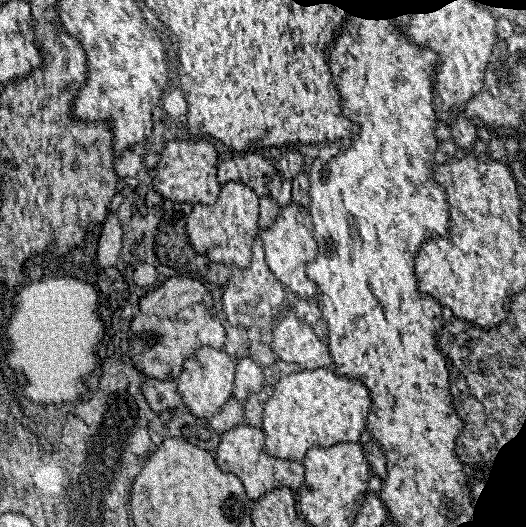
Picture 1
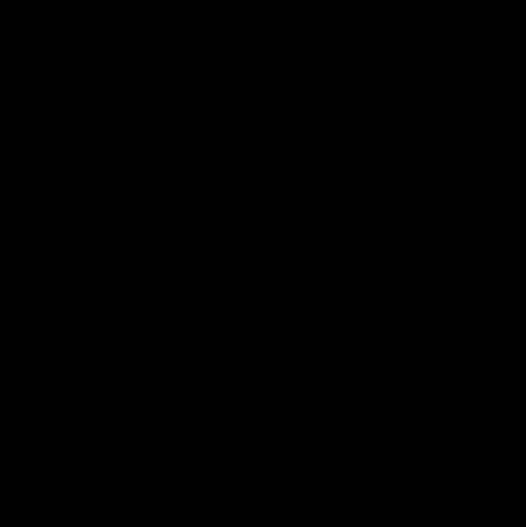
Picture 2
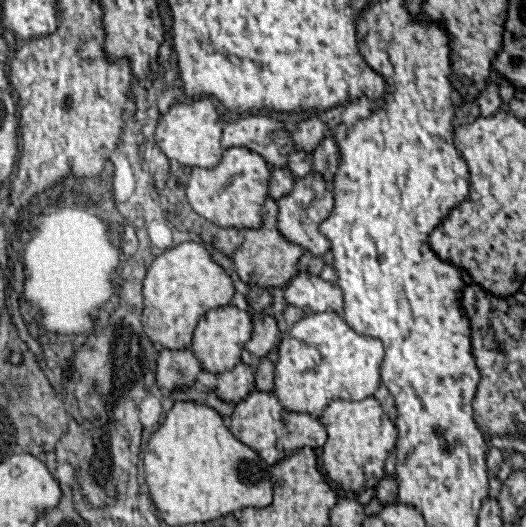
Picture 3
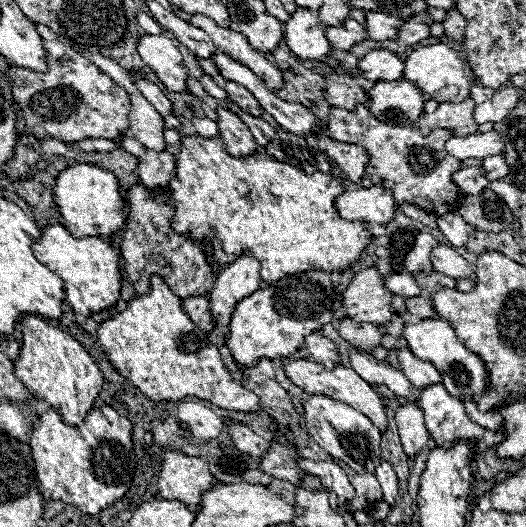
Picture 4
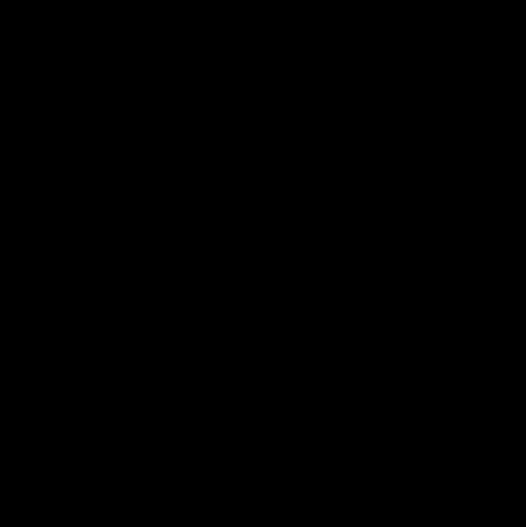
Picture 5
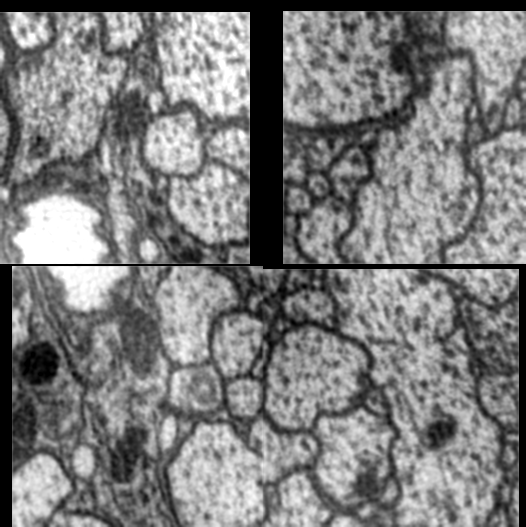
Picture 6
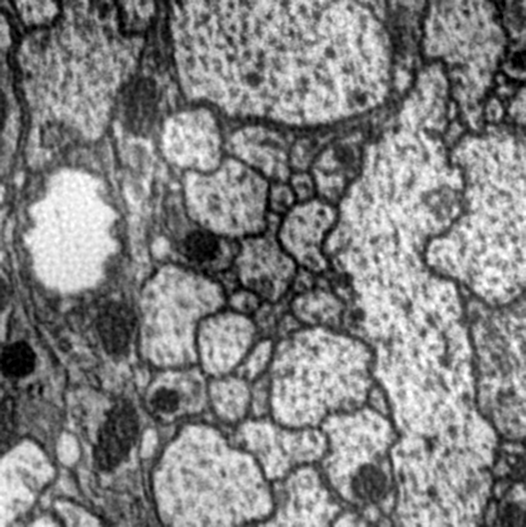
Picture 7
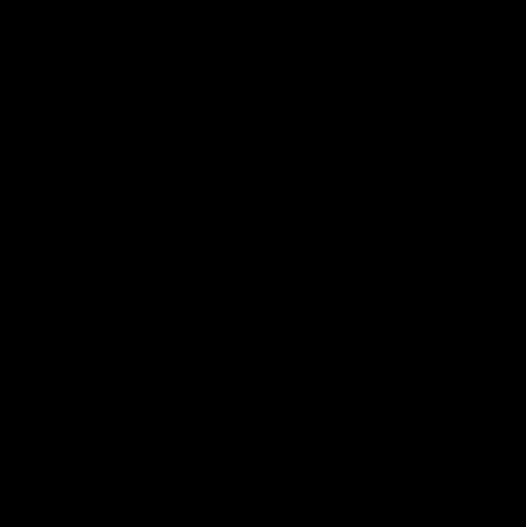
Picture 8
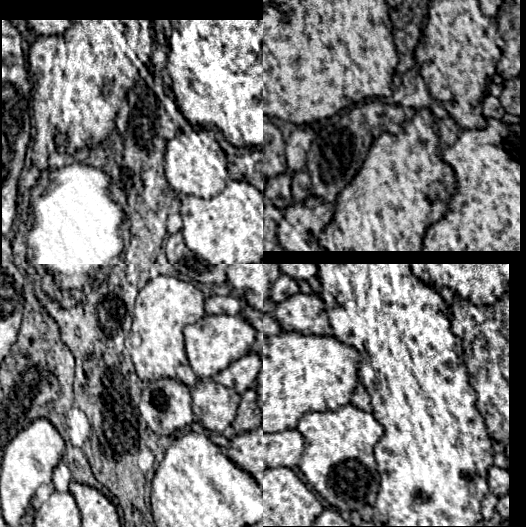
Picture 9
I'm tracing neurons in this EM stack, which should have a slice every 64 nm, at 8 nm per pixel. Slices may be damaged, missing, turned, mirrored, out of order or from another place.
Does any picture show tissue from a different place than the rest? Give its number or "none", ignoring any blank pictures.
4

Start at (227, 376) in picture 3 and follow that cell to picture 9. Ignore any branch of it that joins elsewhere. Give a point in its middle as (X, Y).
(215, 406)

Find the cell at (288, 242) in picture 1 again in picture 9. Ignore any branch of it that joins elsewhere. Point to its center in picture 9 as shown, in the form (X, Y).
(303, 222)

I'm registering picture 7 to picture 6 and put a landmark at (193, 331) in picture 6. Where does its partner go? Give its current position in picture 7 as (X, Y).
(177, 327)

